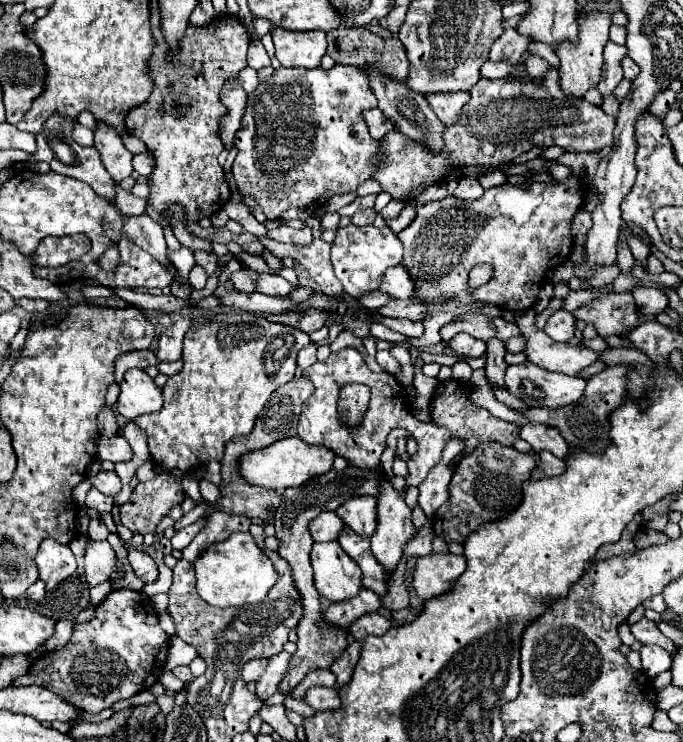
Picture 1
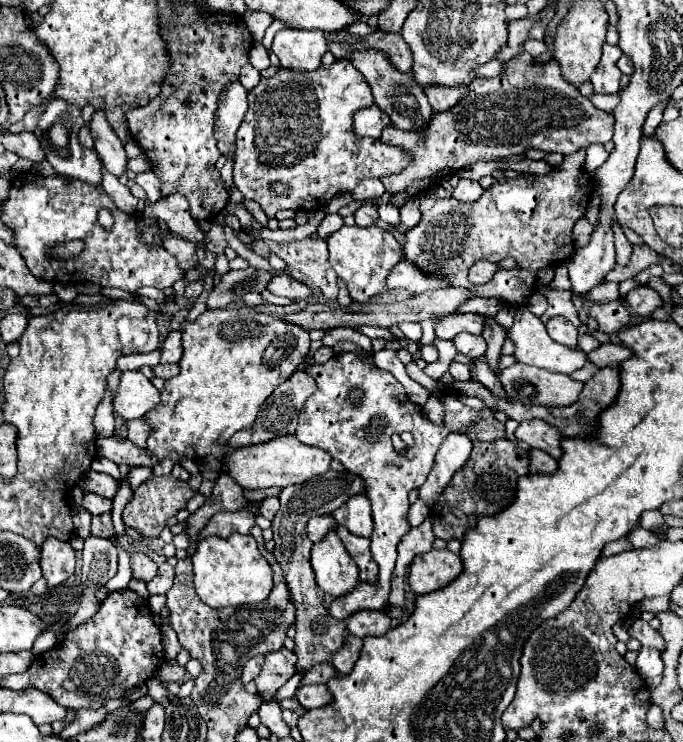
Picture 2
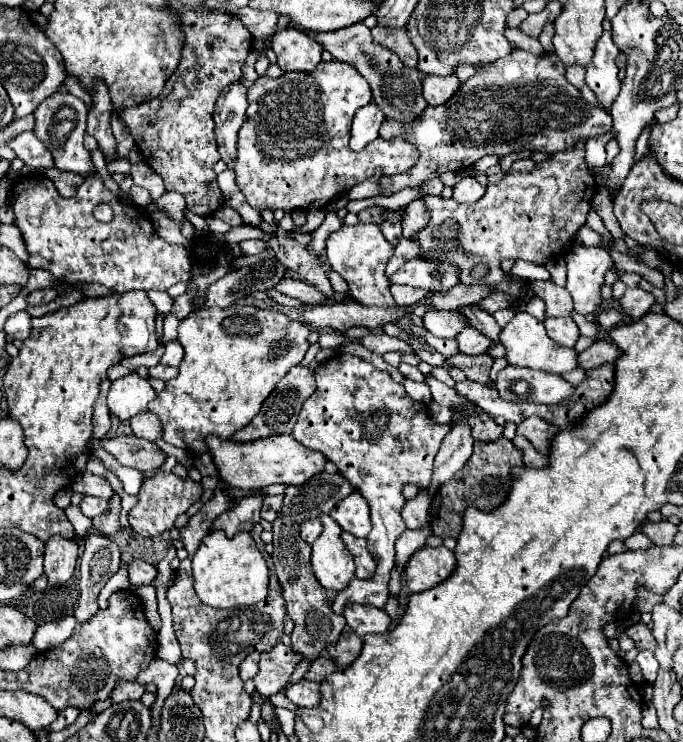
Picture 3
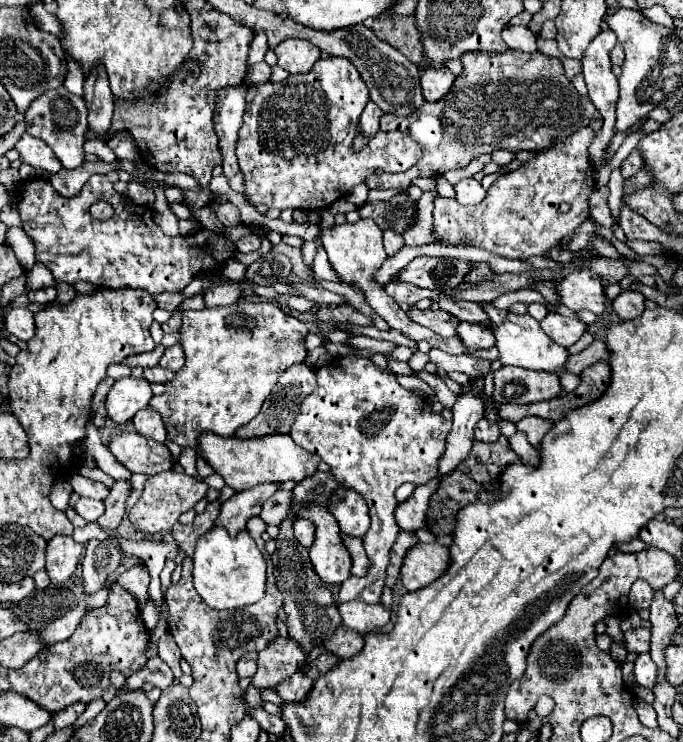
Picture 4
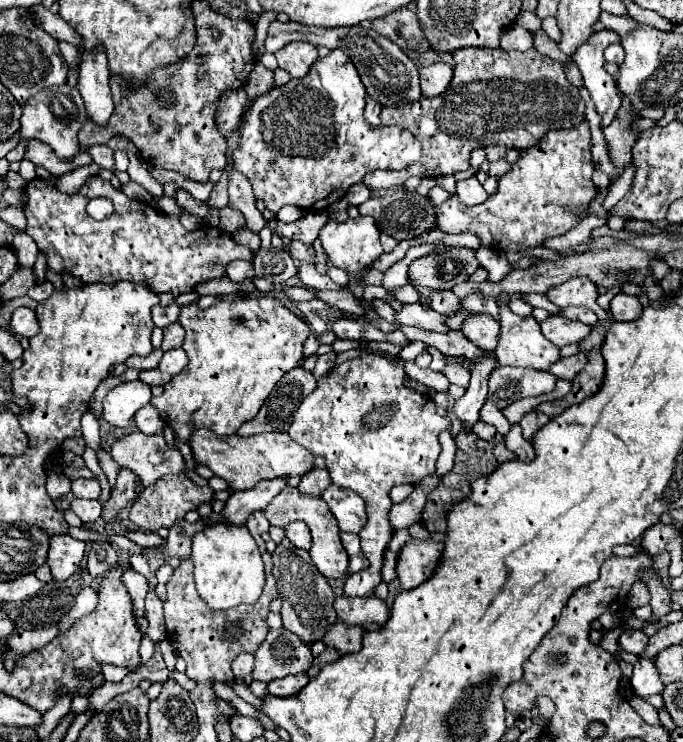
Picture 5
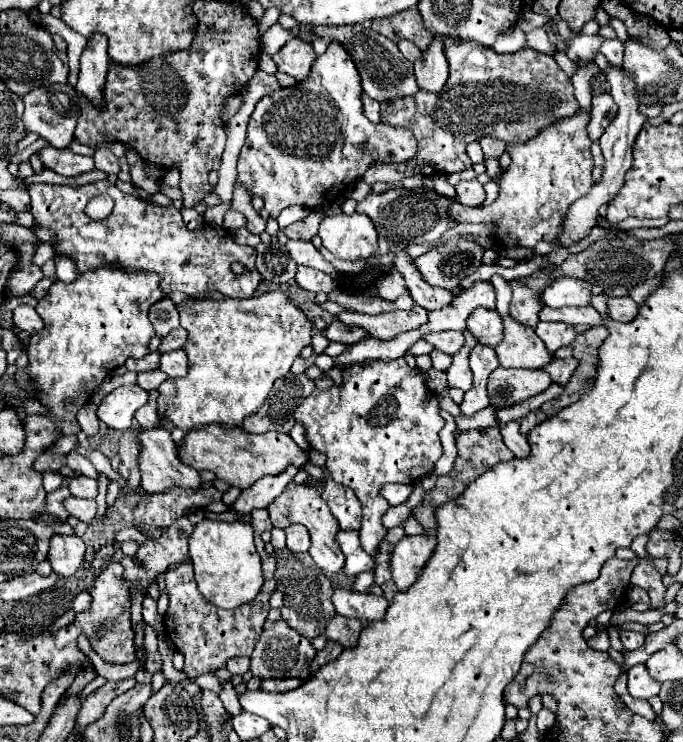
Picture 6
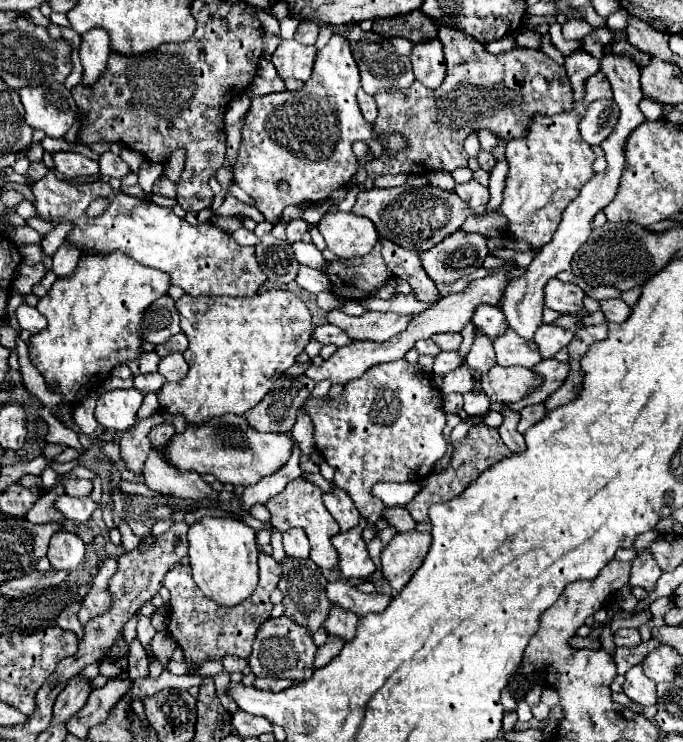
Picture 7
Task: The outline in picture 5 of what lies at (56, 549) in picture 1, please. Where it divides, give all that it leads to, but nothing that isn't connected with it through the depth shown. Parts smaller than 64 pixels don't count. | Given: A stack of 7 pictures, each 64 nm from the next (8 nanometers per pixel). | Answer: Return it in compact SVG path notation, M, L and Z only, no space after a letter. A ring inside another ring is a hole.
M58 534L50 538L48 550L48 566L52 570L54 580L68 580L80 566L86 544L74 540L68 534Z

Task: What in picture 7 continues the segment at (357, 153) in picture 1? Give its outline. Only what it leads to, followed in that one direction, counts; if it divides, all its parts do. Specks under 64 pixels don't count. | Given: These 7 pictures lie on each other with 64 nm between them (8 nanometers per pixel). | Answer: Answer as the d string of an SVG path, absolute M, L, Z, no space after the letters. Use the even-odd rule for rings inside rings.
M334 34L330 42L318 50L312 78L302 90L252 98L232 182L256 200L256 208L268 222L274 224L290 204L320 204L326 202L334 190L344 188L360 168L360 160L352 152L354 142L380 140L386 154L404 152L404 148L408 148L404 136L382 135L360 116L356 104L358 88L360 74L350 44L340 34ZM282 182L288 184L286 192L280 190Z

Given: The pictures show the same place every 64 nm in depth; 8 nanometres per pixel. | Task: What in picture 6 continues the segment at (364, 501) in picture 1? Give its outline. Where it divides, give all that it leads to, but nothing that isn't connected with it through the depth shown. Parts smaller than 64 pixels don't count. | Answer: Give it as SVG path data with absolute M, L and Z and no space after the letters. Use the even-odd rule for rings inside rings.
M328 478L322 488L322 498L326 500L336 520L340 522L342 530L360 530L362 504L350 488L340 486Z

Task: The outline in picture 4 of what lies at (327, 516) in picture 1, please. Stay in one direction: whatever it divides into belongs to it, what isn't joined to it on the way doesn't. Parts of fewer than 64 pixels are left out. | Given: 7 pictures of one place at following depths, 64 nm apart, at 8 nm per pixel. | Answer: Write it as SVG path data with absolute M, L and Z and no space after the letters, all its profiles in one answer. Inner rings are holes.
M298 518L298 520L294 522L294 536L296 536L298 542L304 544L306 548L310 548L310 544L314 542L314 534L316 534L316 530L314 530L314 526L312 526L310 520Z

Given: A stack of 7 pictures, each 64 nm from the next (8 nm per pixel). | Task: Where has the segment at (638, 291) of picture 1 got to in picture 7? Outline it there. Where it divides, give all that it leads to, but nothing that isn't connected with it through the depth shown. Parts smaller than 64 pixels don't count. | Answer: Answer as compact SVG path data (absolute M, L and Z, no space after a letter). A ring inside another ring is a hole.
M616 298L616 300L602 300L602 312L610 322L618 322L620 324L632 314L632 308L624 300Z

